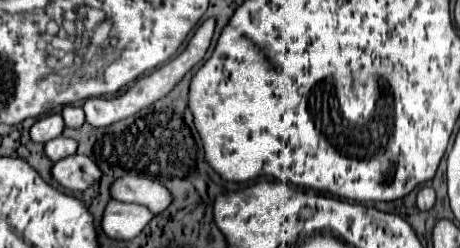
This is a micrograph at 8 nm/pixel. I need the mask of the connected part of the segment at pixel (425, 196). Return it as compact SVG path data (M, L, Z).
M422 186L422 188L418 190L418 196L416 196L416 206L418 206L420 210L430 210L430 208L434 206L434 200L436 200L434 190L432 190L430 186Z

